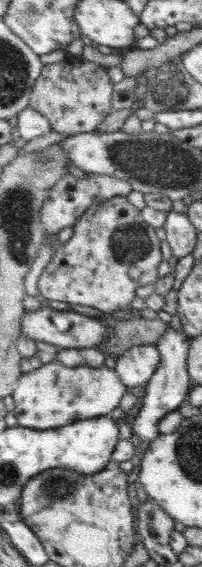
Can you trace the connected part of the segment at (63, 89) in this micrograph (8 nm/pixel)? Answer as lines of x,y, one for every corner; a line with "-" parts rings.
67,54
63,61
43,65
41,74
34,82
29,107
45,116
51,124
51,130
55,132
67,136
93,132
113,111
111,106
113,89
114,83
107,75
106,67
102,67
97,62
86,61
81,56

